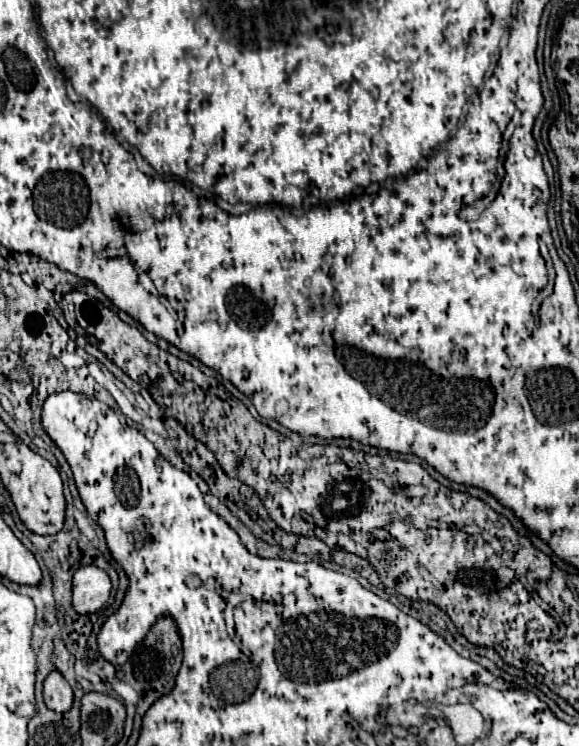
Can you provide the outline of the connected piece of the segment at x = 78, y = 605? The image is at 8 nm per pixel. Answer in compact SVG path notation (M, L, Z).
M82 566L74 572L72 606L78 614L92 614L104 606L112 590L110 578L96 566Z

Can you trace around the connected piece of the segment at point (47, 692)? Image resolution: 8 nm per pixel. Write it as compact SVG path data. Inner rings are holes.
M52 670L44 680L44 702L54 712L66 712L72 706L72 688L58 670Z

